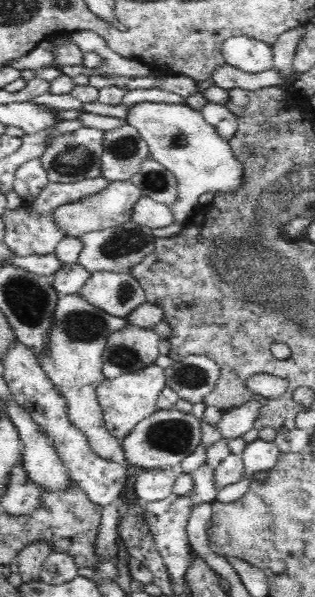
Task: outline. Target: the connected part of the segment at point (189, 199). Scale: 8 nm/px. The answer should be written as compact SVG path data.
M142 102L134 105L127 118L148 143L152 158L162 163L178 180L179 199L169 206L175 221L166 228L152 230L156 239L182 232L200 207L203 194L233 193L244 186L243 164L234 156L230 141L204 119L201 111L188 104Z

